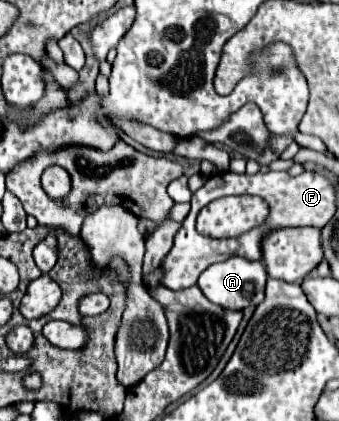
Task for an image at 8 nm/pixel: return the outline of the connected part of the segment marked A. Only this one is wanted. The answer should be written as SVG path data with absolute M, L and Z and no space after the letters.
M233 256L225 262L219 264L211 264L201 276L197 286L205 292L205 296L217 304L223 306L227 310L243 310L247 306L257 306L263 300L263 290L265 290L265 282L267 282L267 272L263 262L251 262L239 256Z

